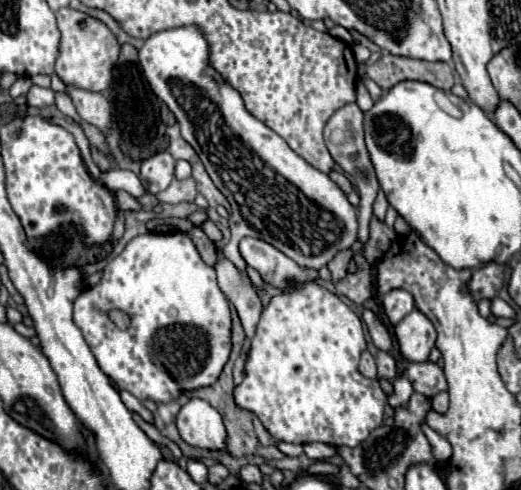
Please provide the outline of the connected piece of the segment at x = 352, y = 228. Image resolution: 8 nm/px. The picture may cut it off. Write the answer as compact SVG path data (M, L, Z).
M186 25L176 29L166 29L150 35L140 49L142 71L156 93L170 111L176 115L182 137L196 149L200 161L204 163L214 185L226 195L232 205L228 225L232 239L242 237L264 239L266 243L280 249L284 255L294 259L302 267L320 269L340 251L350 249L358 237L358 217L356 209L348 203L346 195L332 183L332 179L316 171L300 155L296 155L288 143L256 119L246 107L240 93L210 65L210 45L198 25Z

